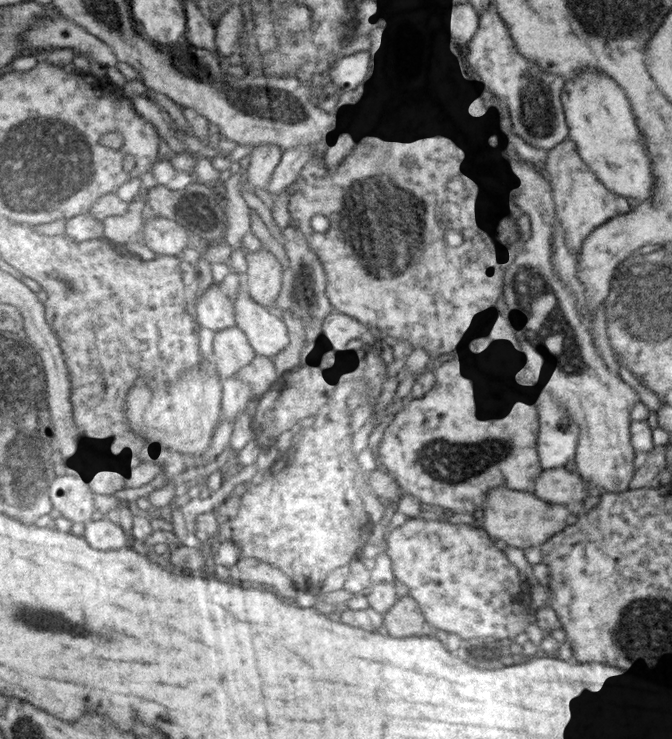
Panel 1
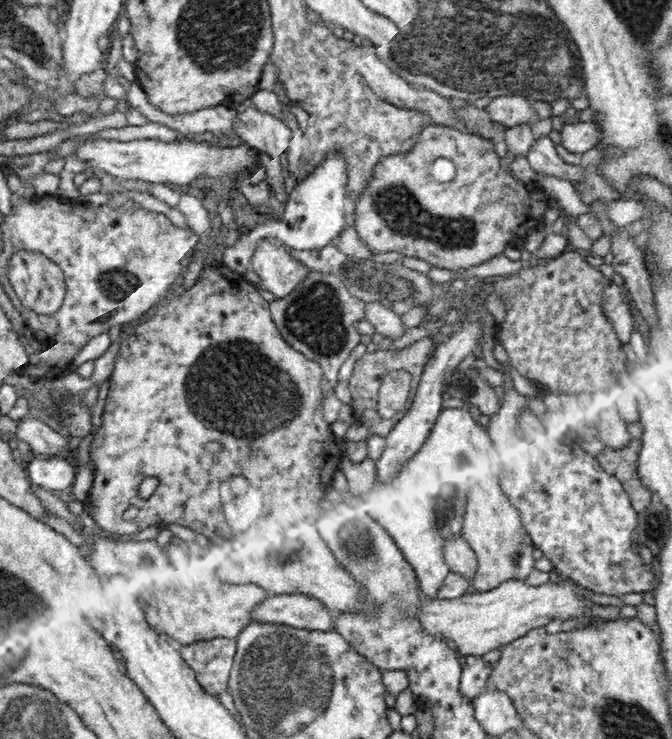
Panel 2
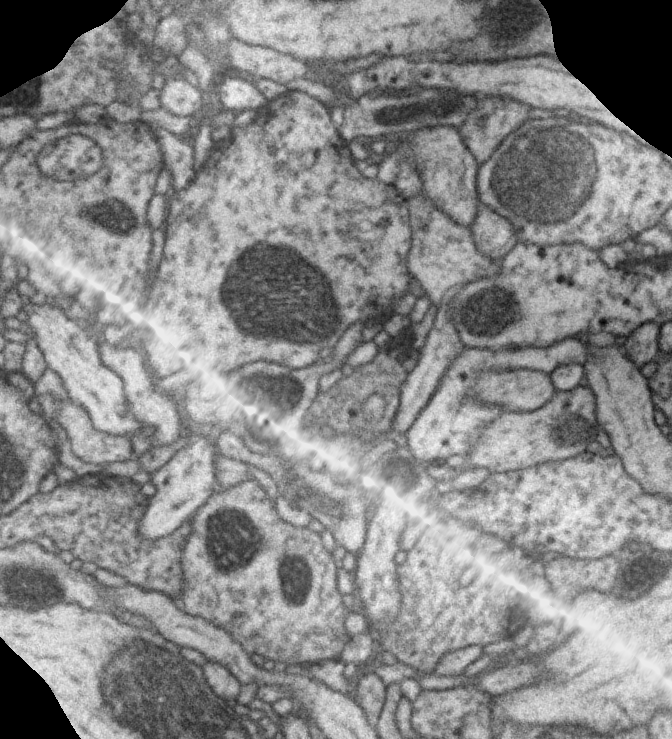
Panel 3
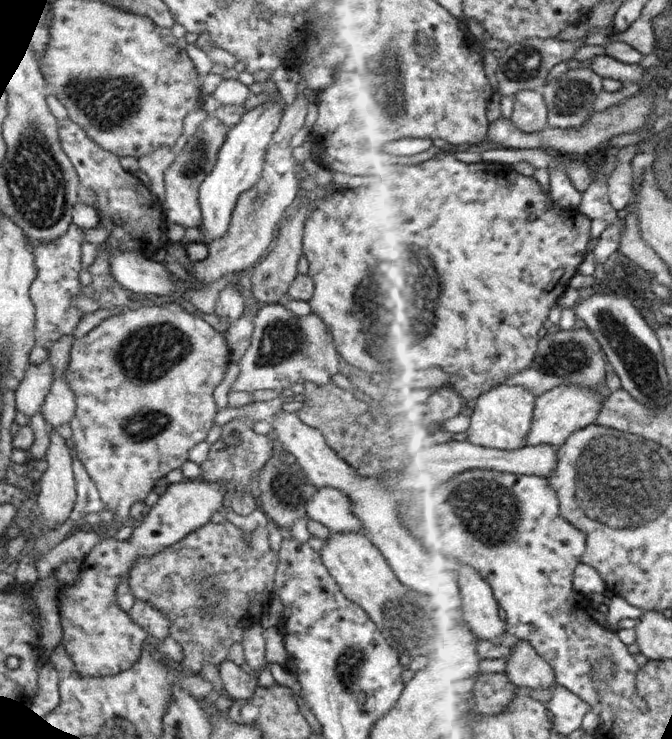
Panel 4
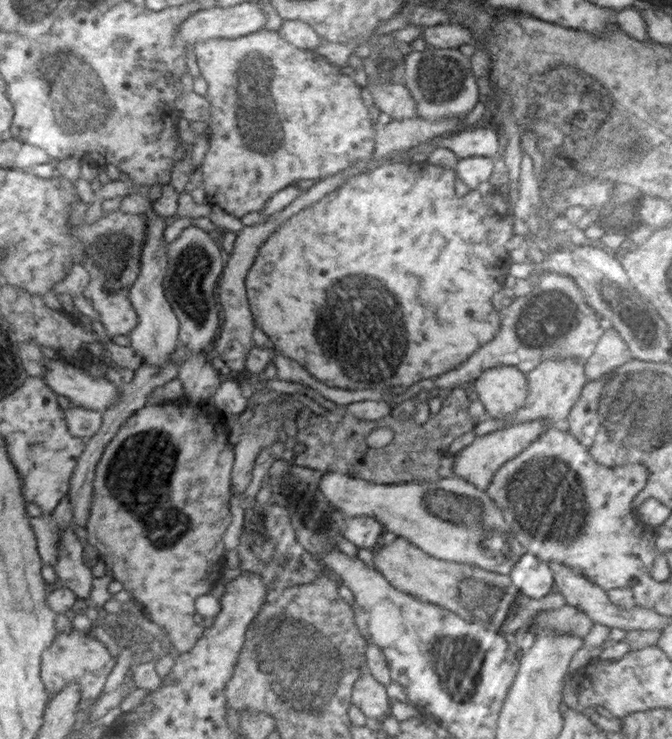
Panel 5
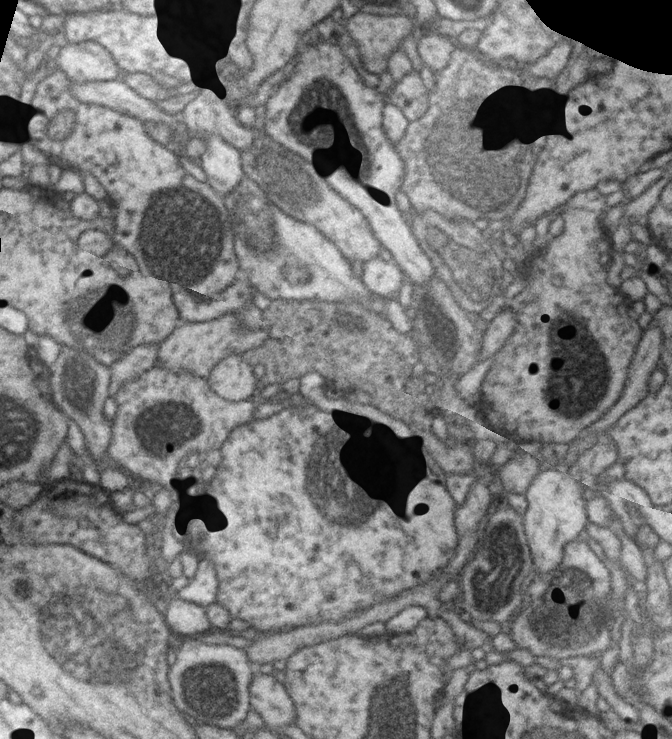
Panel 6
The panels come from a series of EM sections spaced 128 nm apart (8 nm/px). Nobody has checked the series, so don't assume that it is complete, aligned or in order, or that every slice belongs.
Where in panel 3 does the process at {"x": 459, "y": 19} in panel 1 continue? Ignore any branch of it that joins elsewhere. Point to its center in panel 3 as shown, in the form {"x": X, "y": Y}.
{"x": 237, "y": 92}

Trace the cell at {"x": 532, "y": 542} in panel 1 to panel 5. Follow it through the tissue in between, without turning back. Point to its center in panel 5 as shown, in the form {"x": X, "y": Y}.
{"x": 490, "y": 600}

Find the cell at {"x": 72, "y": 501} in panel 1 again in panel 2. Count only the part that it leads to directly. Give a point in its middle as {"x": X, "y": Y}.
{"x": 509, "y": 113}

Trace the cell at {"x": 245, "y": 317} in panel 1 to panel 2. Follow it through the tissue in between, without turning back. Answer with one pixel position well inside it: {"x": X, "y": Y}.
{"x": 384, "y": 320}

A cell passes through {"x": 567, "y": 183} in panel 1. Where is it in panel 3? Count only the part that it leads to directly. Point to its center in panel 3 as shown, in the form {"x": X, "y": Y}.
{"x": 450, "y": 172}

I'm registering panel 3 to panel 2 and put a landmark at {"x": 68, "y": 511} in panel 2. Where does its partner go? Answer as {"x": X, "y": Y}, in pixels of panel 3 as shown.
{"x": 274, "y": 82}

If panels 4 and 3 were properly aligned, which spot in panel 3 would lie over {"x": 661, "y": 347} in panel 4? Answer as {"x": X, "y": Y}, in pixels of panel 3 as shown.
{"x": 442, "y": 79}

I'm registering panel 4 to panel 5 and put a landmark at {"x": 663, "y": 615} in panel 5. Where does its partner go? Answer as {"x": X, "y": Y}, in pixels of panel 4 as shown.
{"x": 558, "y": 679}

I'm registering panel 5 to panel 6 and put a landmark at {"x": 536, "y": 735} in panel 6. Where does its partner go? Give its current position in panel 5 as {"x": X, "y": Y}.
{"x": 113, "y": 126}

